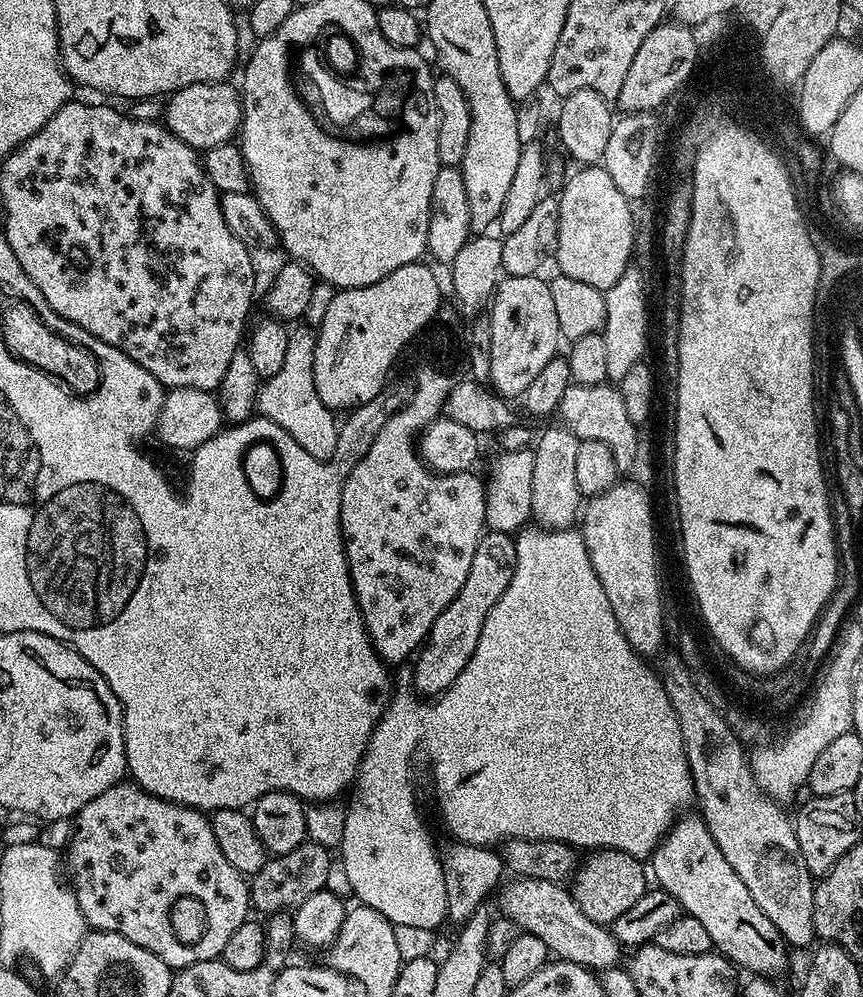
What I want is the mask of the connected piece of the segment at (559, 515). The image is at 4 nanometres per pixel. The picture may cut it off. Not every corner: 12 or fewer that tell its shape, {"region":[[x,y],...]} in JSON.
{"region":[[563,426],[537,435],[531,519],[562,532],[577,523],[580,440]]}

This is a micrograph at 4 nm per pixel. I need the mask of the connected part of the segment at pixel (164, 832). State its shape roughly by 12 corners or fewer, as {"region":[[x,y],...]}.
{"region":[[110,786],[74,817],[97,932],[169,968],[223,957],[250,884],[211,819]]}

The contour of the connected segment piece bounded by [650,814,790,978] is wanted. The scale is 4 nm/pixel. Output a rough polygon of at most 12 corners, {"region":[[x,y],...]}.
{"region":[[699,814],[681,815],[650,857],[651,879],[760,978],[788,964]]}

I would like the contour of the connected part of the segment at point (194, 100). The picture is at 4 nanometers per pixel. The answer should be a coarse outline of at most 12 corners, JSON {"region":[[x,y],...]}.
{"region":[[231,83],[167,97],[162,123],[197,150],[229,143],[244,106]]}

